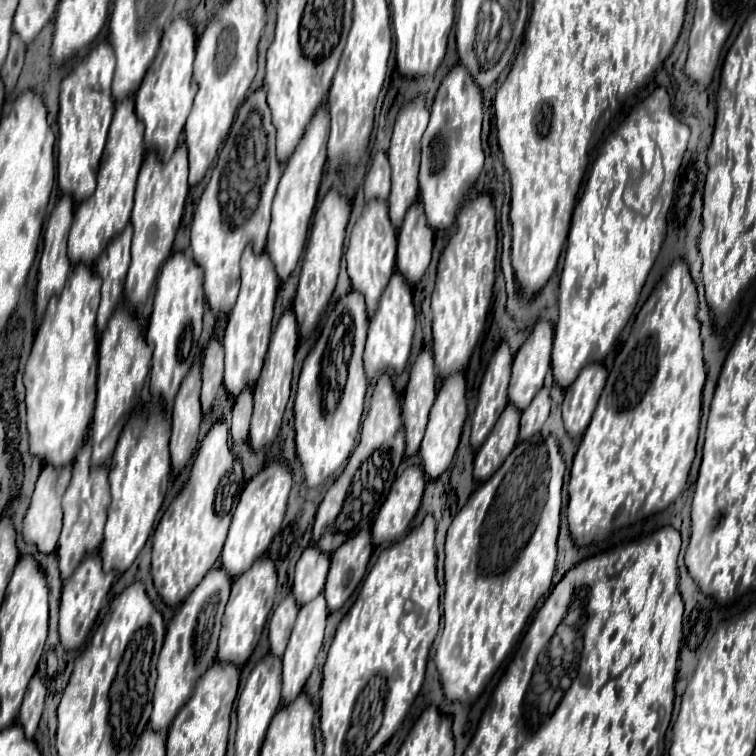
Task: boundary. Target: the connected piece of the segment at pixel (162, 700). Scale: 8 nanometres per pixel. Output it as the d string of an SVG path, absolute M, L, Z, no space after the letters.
M222 566L208 570L208 576L204 576L204 580L188 594L188 600L184 600L184 604L174 614L174 618L168 622L164 646L158 658L158 678L156 678L154 698L152 698L152 706L154 706L150 716L152 730L158 730L158 732L168 730L176 712L190 698L194 682L216 660L220 620L230 594L230 584L232 584L232 578L228 576L228 572L224 572Z

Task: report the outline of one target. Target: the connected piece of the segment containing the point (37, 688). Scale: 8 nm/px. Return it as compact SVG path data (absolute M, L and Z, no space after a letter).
M32 676L30 684L28 684L28 692L24 694L24 704L20 706L20 724L24 728L24 734L28 736L28 740L34 738L36 728L38 728L38 720L44 708L44 694L46 694L46 686L40 680L40 676Z

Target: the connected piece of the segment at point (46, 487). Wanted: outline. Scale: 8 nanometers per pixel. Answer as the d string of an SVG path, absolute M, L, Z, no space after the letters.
M46 464L38 476L38 482L36 482L36 488L32 494L32 502L30 502L26 518L24 518L24 540L36 544L38 550L44 554L50 554L56 550L56 542L58 542L60 528L62 528L60 500L62 500L62 494L66 490L68 482L70 482L70 466L54 468L50 464Z

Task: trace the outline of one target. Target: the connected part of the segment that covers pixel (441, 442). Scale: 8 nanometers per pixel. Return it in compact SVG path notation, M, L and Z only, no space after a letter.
M454 372L452 376L448 376L448 380L442 382L436 400L432 404L430 416L428 416L428 426L426 426L426 434L420 446L420 456L422 456L422 466L424 472L428 474L428 478L438 478L452 462L456 446L460 442L460 432L466 420L466 380L460 372Z

